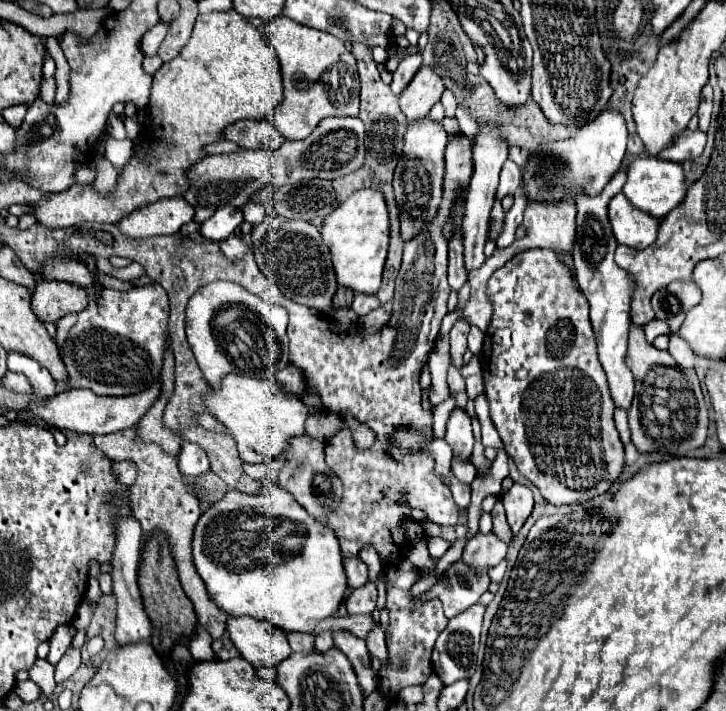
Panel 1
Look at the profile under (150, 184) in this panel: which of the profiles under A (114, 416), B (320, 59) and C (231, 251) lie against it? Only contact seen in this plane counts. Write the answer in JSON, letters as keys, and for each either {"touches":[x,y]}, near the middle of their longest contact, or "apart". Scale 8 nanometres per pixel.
{"A":"apart","B":{"touches":[280,74]},"C":"apart"}

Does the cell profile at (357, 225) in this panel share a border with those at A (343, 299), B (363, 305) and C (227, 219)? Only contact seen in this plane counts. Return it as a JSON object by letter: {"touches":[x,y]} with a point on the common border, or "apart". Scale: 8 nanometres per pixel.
{"A":{"touches":[348,287]},"B":{"touches":[365,293]},"C":"apart"}

